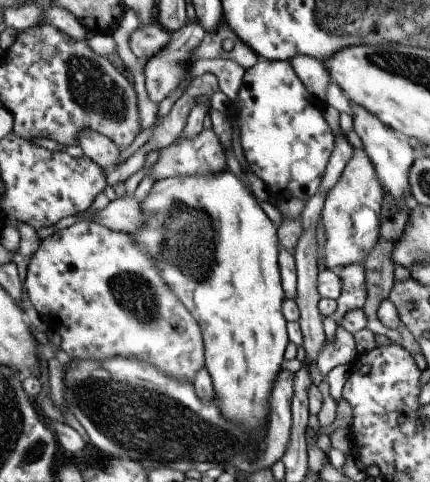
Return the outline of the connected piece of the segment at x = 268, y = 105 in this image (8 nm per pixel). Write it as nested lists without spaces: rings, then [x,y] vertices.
[[[259,58],[258,63],[256,63],[254,67],[246,70],[244,85],[238,92],[237,101],[234,101],[233,104],[237,111],[235,118],[239,123],[239,133],[245,159],[251,171],[258,178],[262,179],[268,192],[277,198],[296,197],[305,200],[305,202],[311,197],[314,197],[318,193],[318,189],[320,189],[322,175],[324,175],[324,171],[326,171],[326,167],[328,167],[328,163],[330,163],[330,157],[332,157],[332,153],[334,153],[334,133],[332,133],[328,121],[326,121],[324,115],[322,115],[322,103],[317,101],[316,97],[312,95],[307,86],[304,85],[304,82],[298,77],[293,63],[290,60],[266,60],[264,58]]]

